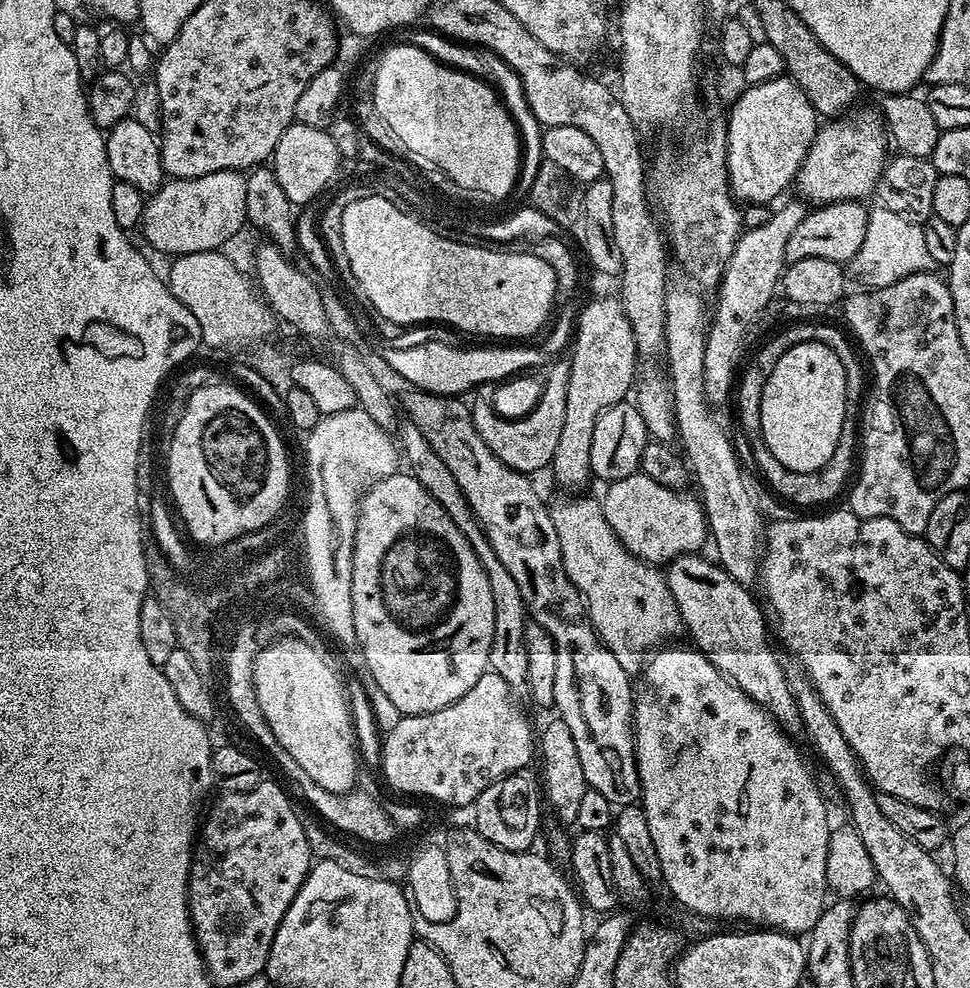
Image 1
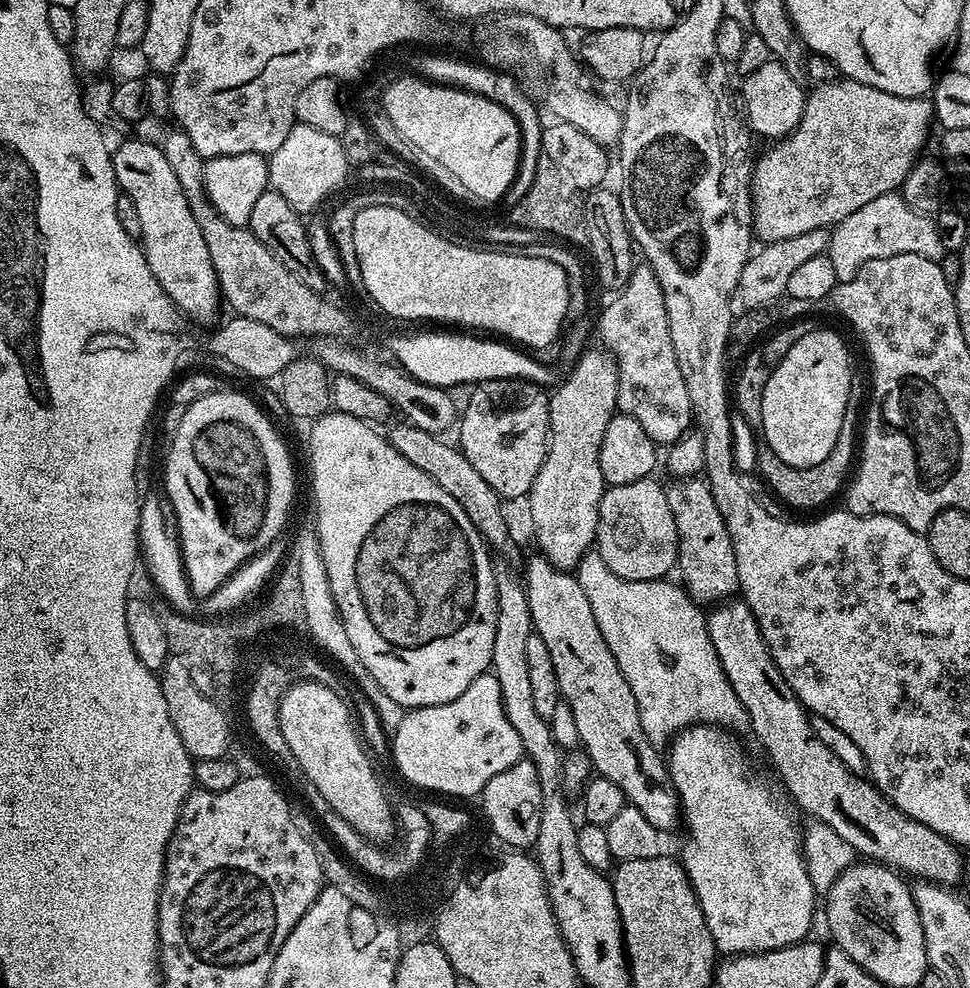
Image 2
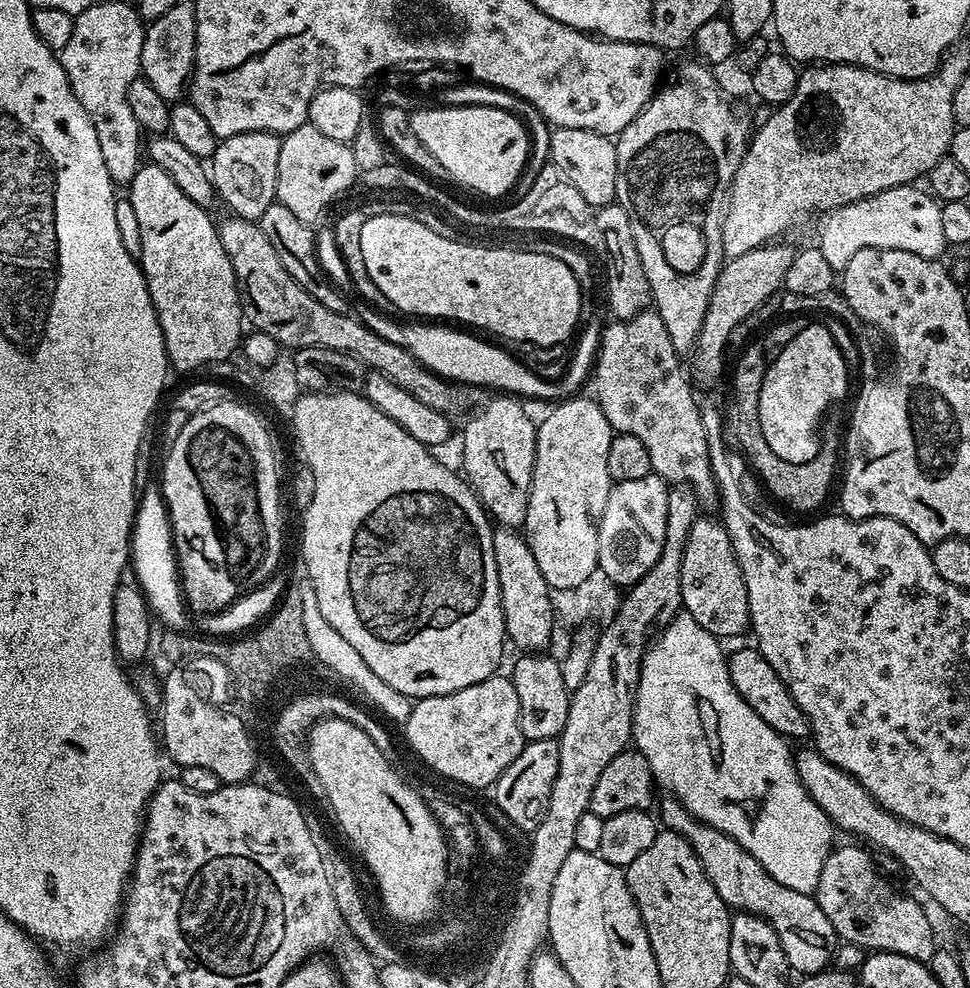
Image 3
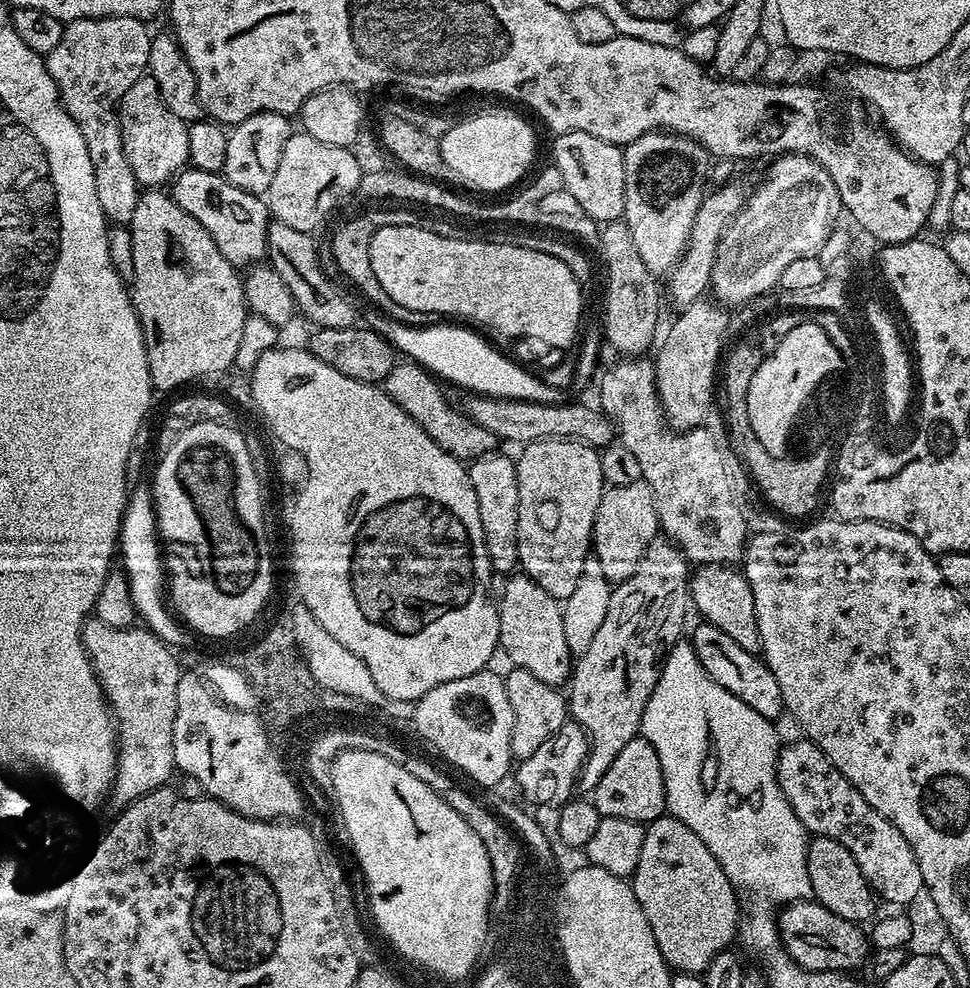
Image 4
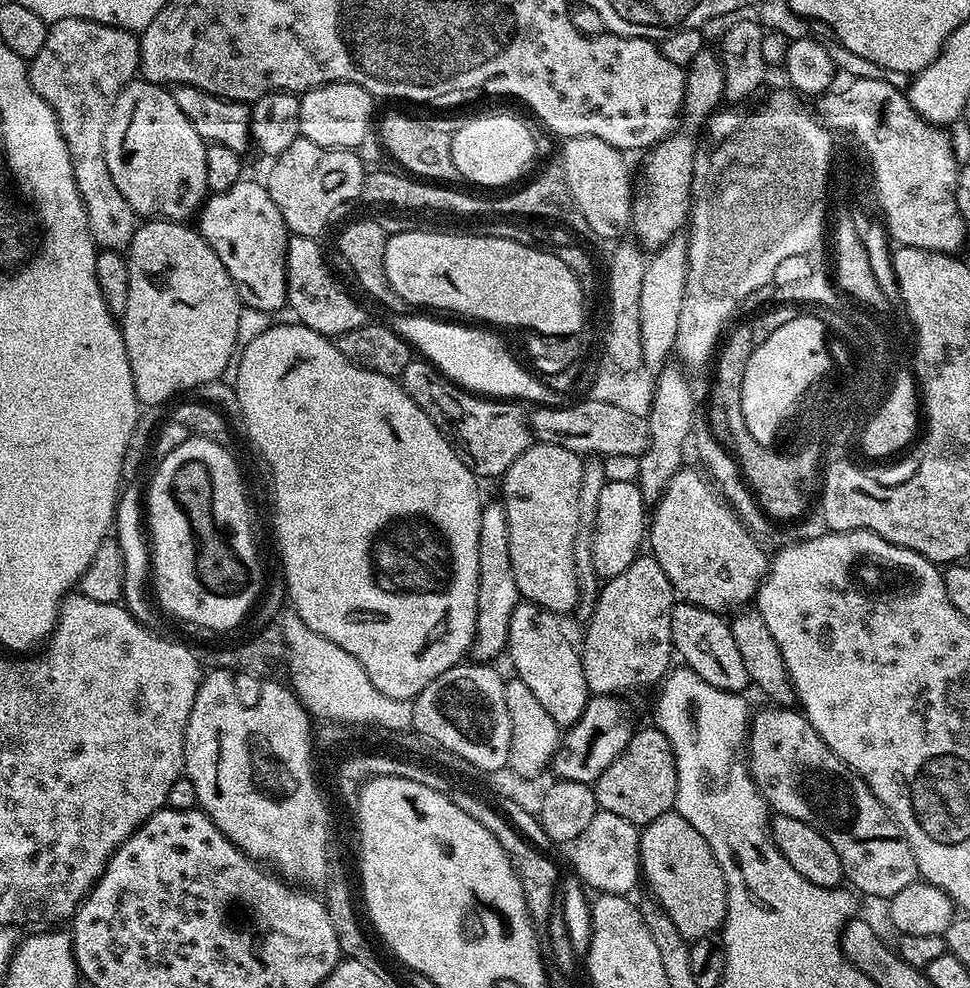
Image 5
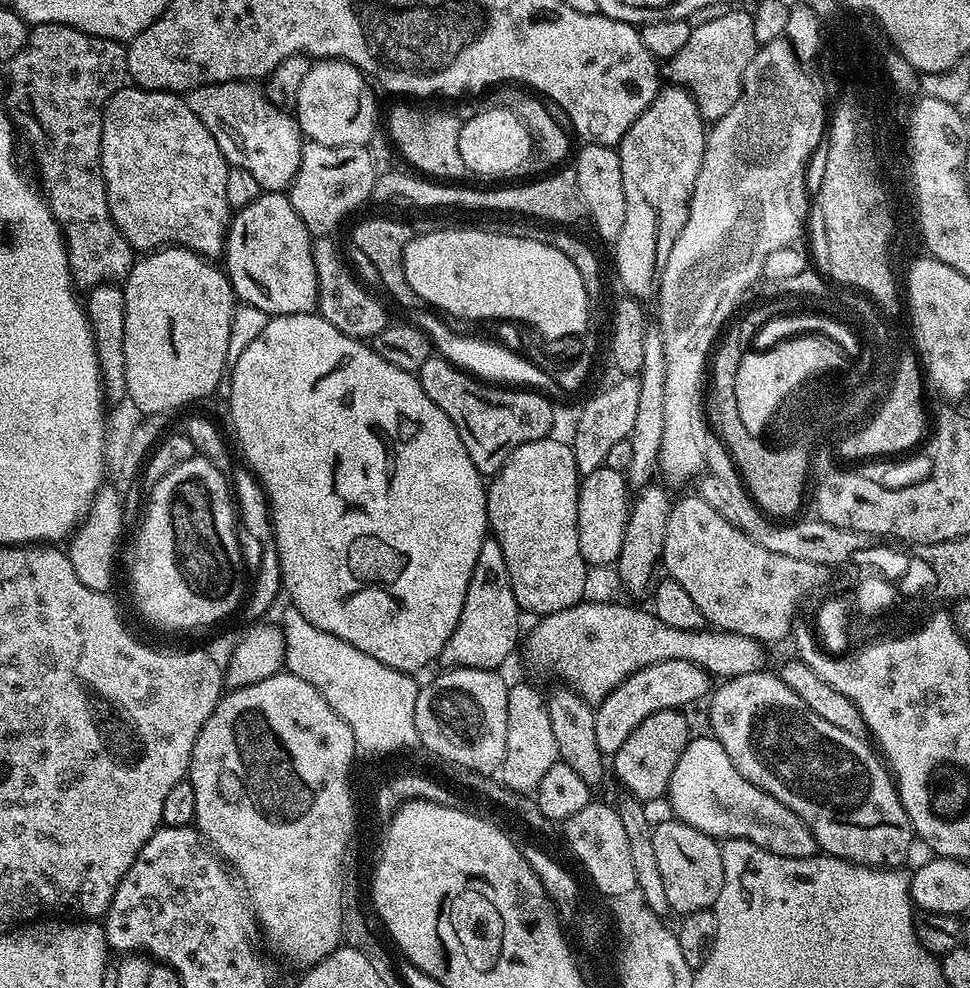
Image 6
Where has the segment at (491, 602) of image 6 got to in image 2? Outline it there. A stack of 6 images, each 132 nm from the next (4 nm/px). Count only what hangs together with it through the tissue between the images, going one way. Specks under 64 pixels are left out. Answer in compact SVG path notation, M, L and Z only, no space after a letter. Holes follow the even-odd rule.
M536 390L528 401L516 402L516 412L509 410L500 412L500 416L496 416L496 412L488 408L488 400L484 400L484 396L476 396L476 400L466 400L459 413L460 451L466 454L466 458L470 458L470 466L474 466L474 470L478 470L478 474L482 474L482 478L486 478L486 482L490 482L490 486L505 501L516 500L519 496L520 499L527 497L528 491L534 486L534 478L538 478L538 470L548 453L548 423L550 422L548 398L547 391Z

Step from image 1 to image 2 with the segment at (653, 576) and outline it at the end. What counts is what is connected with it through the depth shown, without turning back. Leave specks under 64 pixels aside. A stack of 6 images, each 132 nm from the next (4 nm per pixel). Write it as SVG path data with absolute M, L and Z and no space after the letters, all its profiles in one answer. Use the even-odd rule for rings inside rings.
M594 550L582 557L574 569L574 575L582 590L586 590L586 598L590 598L594 622L598 622L602 638L606 638L610 654L614 654L626 682L630 682L630 694L634 694L634 702L638 702L642 730L652 744L667 745L677 732L694 724L710 724L725 730L749 727L746 710L742 702L738 702L738 694L734 694L734 686L730 686L730 678L726 678L722 662L718 662L714 642L710 642L705 613L701 605L697 604L679 583L671 584L671 579L668 578L618 578L618 574L614 574L614 570L610 570L610 566L606 566L606 562L602 562L602 558Z

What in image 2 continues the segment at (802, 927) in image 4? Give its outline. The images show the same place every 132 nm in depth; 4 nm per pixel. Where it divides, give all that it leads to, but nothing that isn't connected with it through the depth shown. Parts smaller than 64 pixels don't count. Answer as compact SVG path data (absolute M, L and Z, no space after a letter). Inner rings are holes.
M533 554L529 558L528 565L522 571L522 581L528 592L535 635L540 636L542 642L546 642L546 650L550 650L560 695L563 703L568 704L574 713L574 722L578 725L579 747L588 757L595 775L610 778L610 782L614 782L614 786L622 790L625 801L631 807L642 810L642 815L649 820L650 826L657 828L661 834L668 834L682 820L680 796L668 776L665 757L656 753L659 752L657 745L652 744L642 730L638 702L634 702L634 694L630 694L630 682L626 682L614 654L610 654L610 646L606 646L606 638L602 638L598 622L594 622L594 610L590 610L590 598L586 598L586 590L582 590L571 571L555 568L545 556L539 554Z

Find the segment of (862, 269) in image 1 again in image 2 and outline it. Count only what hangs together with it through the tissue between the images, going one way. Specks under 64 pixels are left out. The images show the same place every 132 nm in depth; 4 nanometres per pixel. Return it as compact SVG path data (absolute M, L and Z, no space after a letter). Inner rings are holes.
M899 193L879 195L836 224L828 239L827 256L833 263L837 283L852 281L861 266L874 258L894 257L895 254L921 254L941 263L946 253L939 241L936 221L927 213L916 212Z

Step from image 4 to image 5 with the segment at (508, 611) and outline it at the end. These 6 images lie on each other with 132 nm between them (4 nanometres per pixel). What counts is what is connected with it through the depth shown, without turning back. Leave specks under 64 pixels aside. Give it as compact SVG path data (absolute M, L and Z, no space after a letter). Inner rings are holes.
M522 602L514 610L514 618L510 618L506 656L512 659L515 679L526 682L534 698L538 698L540 705L546 709L546 714L554 718L560 729L567 730L578 722L578 718L582 718L582 710L586 710L590 693L580 652L577 645L575 648L568 641L560 620L557 613L548 612L537 604Z

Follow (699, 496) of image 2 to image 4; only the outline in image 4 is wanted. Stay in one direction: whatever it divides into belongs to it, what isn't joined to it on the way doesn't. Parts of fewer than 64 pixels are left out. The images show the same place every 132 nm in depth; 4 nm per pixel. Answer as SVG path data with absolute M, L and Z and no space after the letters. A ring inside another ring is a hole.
M706 564L697 567L690 576L690 604L700 611L699 619L722 630L731 641L742 646L742 650L756 654L760 652L758 620L754 614L754 594L743 571L723 564Z

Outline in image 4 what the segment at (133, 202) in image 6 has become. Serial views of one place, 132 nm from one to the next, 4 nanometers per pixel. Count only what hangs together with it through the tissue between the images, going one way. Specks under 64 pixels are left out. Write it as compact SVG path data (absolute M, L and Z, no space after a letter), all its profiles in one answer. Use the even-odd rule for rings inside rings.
M143 75L122 94L119 106L120 133L126 158L134 170L134 178L142 186L164 186L175 180L189 163L190 138L188 124L174 118L158 94L158 82L150 75Z

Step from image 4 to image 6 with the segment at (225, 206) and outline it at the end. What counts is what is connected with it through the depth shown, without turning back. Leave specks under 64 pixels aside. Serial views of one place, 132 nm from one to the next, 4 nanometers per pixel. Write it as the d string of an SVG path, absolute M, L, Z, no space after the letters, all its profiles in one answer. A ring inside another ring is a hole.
M265 191L259 198L255 200L250 206L239 209L233 215L228 225L228 242L224 245L224 255L222 257L223 263L228 263L226 267L226 275L232 284L232 291L236 293L237 297L243 303L256 307L260 311L264 311L269 317L273 316L289 316L290 314L302 314L303 312L312 312L317 307L318 297L320 295L320 283L316 277L316 267L314 266L314 254L312 253L312 246L314 237L308 231L308 227L302 222L302 218L298 218L298 214L294 210L292 201L288 199L284 192L270 192Z

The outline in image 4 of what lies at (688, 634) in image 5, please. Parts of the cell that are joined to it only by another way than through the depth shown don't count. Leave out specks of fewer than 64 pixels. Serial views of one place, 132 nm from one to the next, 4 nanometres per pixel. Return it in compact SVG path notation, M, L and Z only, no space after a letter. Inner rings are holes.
M703 622L697 625L690 637L690 643L695 650L698 662L706 670L706 674L714 678L718 686L730 690L734 698L742 698L742 702L746 702L750 710L758 710L762 718L773 722L779 721L780 712L782 716L785 711L782 694L778 690L778 682L774 682L774 674L768 669L763 659L759 655L742 650L742 646L731 641L726 634L722 633L722 630L718 630L714 625Z

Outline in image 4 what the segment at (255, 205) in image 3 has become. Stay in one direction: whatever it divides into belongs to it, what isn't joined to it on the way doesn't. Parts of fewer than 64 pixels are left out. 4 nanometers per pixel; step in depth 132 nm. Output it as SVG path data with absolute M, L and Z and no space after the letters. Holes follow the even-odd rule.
M259 112L235 125L229 131L226 142L226 162L222 173L224 179L247 192L267 193L278 170L282 150L286 150L286 142L294 135L292 122L289 117L277 112Z

